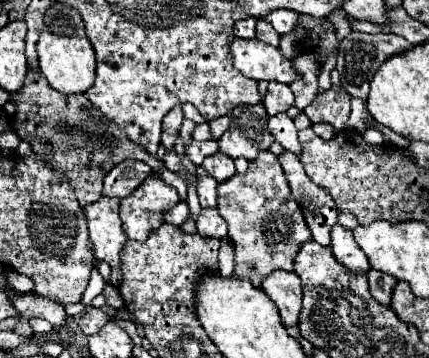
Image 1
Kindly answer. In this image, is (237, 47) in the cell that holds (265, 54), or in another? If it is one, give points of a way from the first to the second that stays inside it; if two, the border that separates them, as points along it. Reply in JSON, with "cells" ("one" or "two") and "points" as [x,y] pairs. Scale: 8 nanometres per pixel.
{"cells":"one","points":[[240,58]]}

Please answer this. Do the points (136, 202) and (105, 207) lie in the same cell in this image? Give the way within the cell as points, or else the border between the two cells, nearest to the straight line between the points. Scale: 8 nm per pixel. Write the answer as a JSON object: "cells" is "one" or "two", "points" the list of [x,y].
{"cells":"two","points":[[121,199],[119,215],[122,223],[122,228],[124,234],[127,236],[127,239]]}

